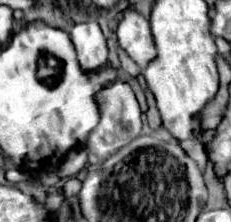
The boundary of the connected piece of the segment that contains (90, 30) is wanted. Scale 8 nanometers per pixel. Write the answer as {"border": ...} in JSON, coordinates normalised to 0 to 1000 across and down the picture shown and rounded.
{"border":[[[411,90],[351,99],[307,126],[307,180],[333,225],[333,261],[368,315],[420,306],[463,270],[463,198],[455,162]]]}

